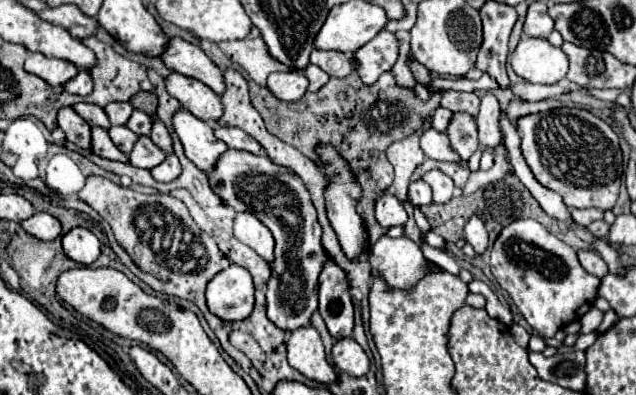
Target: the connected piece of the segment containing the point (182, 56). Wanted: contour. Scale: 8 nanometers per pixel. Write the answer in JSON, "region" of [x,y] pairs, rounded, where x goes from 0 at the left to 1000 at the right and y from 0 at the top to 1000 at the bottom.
{"region":[[[272,94],[263,114],[263,129],[256,134],[256,159],[269,180],[313,200],[316,210],[329,215],[341,241],[354,235],[354,200],[347,175],[310,114]]]}

